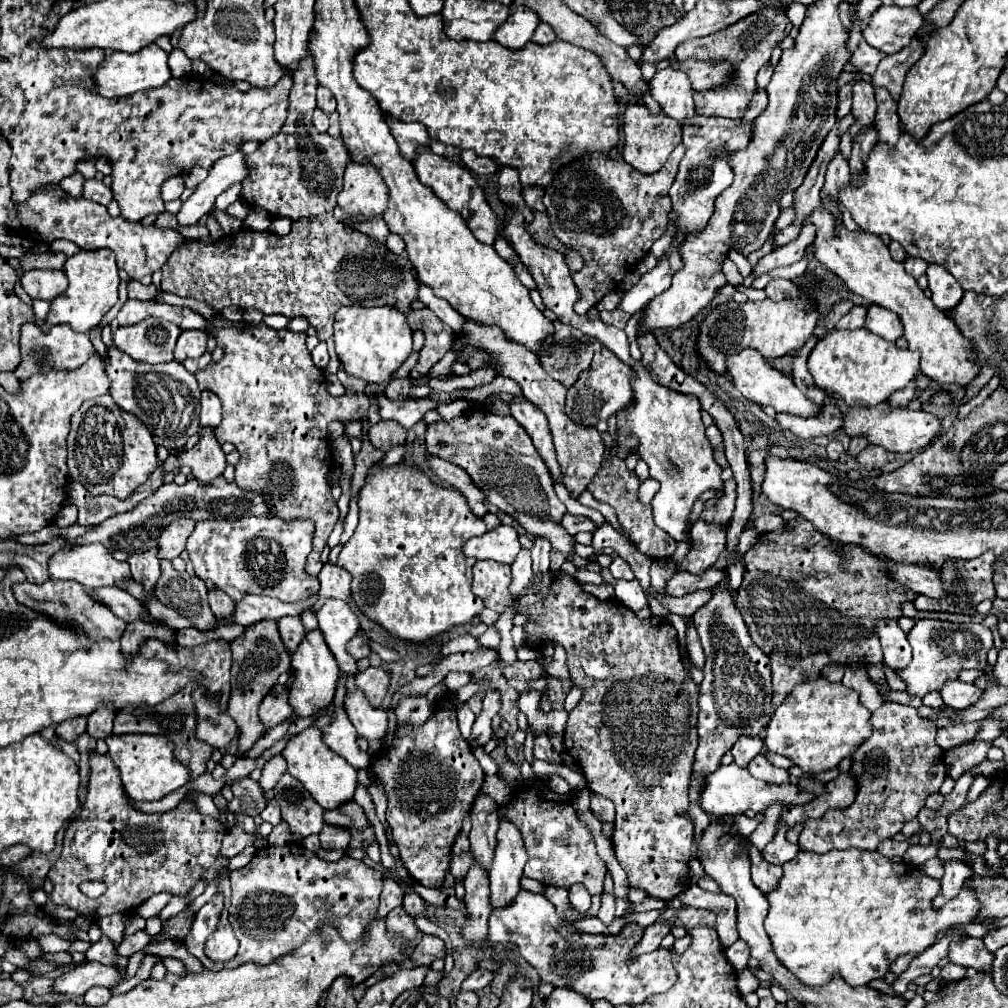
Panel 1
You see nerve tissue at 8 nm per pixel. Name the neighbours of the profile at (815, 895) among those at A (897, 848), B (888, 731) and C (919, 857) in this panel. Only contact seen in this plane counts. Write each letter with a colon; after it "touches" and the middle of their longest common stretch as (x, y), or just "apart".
A: touches (883, 855)
B: touches (837, 849)
C: touches (910, 864)

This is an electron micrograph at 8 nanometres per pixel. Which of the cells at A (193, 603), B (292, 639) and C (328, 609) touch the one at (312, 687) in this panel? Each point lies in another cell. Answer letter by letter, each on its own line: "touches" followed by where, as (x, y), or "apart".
A: apart
B: touches (299, 642)
C: touches (330, 651)

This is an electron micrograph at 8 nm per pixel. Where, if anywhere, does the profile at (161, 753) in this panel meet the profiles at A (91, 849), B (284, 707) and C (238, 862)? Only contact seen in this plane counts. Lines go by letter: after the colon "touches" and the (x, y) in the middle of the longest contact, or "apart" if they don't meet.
A: touches (120, 775)
B: apart
C: apart

